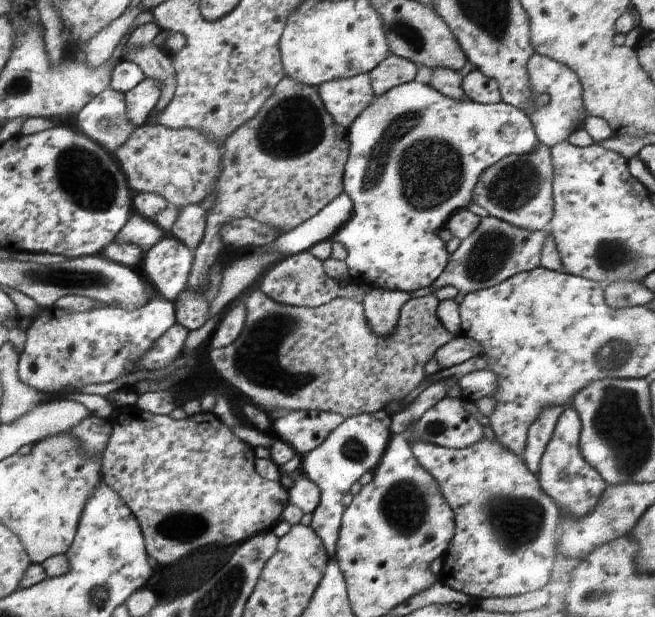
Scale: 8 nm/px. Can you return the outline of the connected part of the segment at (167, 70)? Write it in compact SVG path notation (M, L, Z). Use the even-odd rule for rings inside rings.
M153 44L137 51L128 51L124 46L118 56L139 65L146 78L156 79L162 88L156 110L163 110L172 100L177 85L171 54Z

